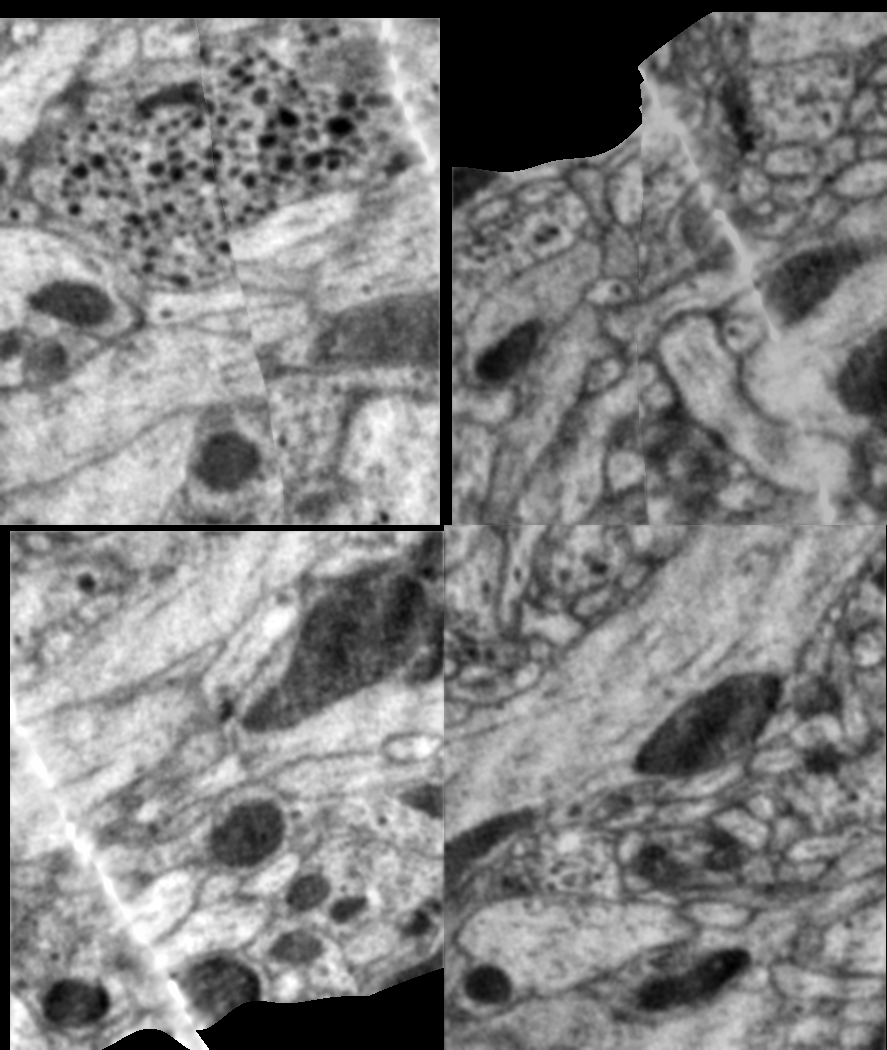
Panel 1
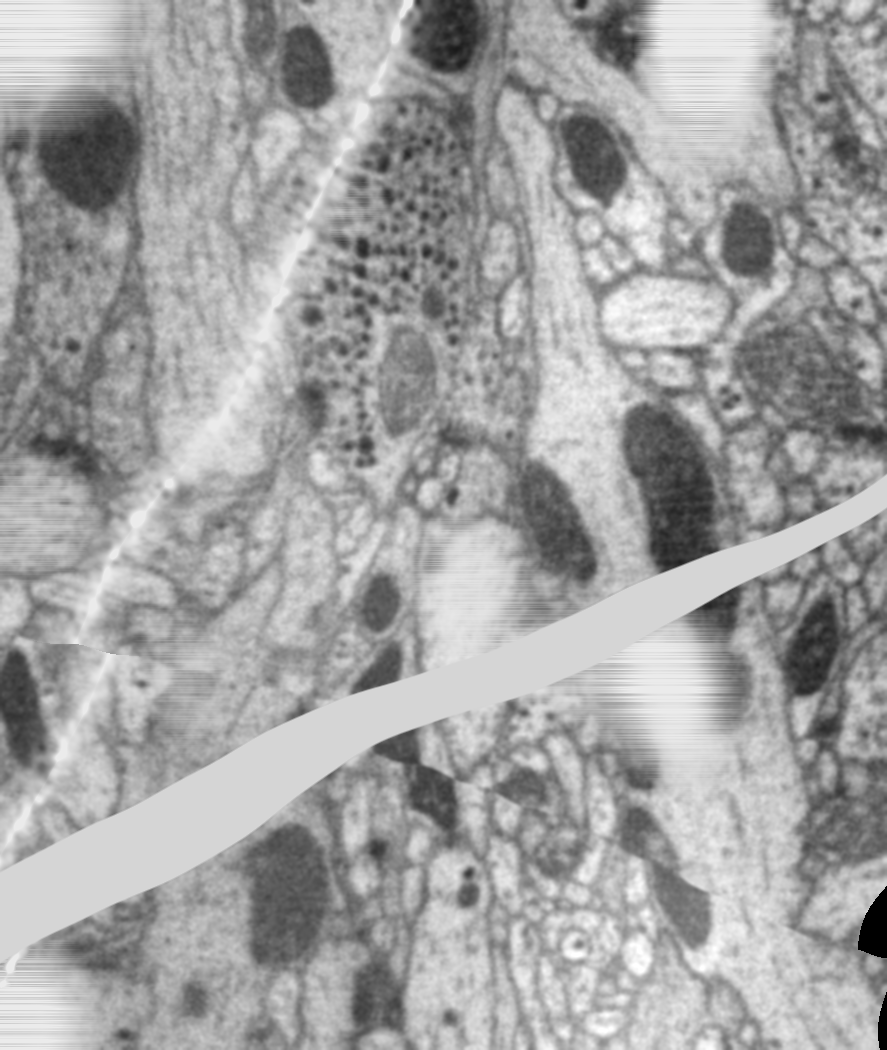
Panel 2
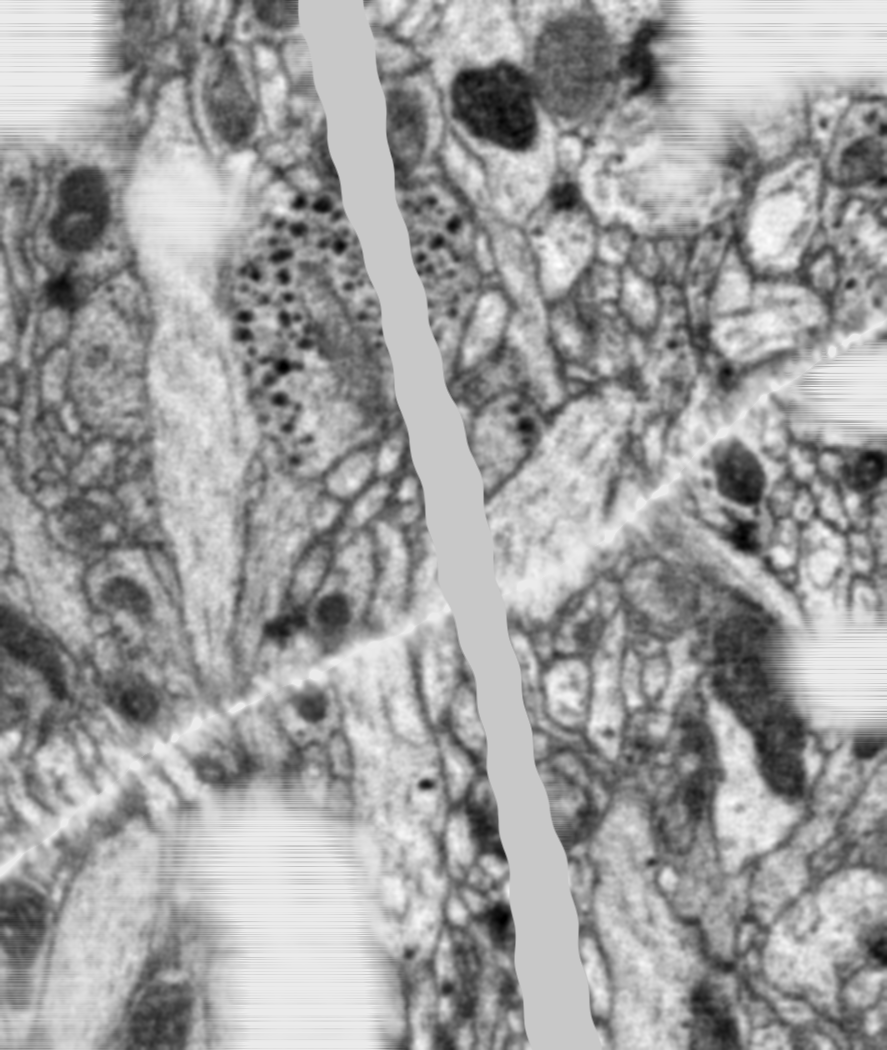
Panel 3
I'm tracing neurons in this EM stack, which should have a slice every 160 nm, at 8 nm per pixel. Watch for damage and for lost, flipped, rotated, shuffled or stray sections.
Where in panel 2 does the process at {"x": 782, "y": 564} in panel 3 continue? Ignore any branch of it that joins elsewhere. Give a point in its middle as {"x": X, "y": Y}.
{"x": 783, "y": 600}

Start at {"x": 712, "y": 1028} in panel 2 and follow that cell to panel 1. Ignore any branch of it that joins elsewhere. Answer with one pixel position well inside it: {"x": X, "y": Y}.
{"x": 865, "y": 652}

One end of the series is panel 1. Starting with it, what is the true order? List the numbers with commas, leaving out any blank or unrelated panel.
1, 2, 3

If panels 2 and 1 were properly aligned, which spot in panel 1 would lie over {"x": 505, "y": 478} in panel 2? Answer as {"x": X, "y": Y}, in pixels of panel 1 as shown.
{"x": 866, "y": 421}

